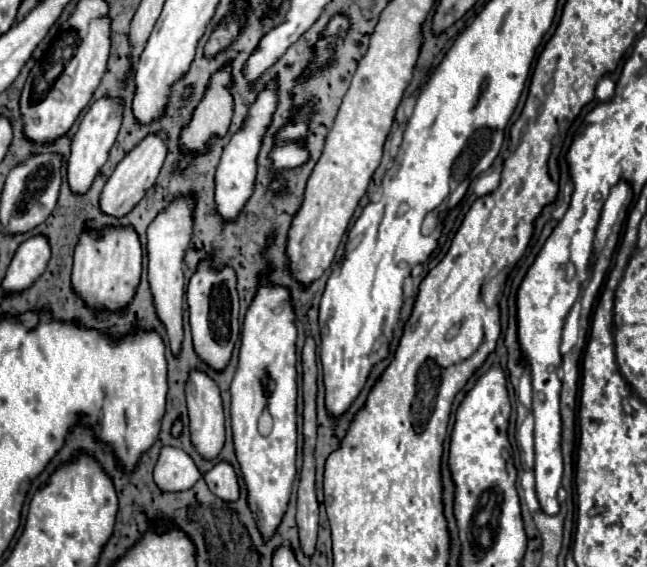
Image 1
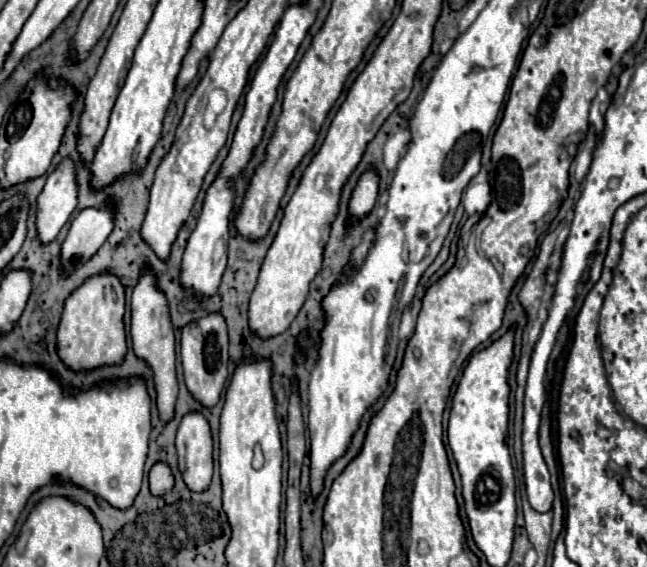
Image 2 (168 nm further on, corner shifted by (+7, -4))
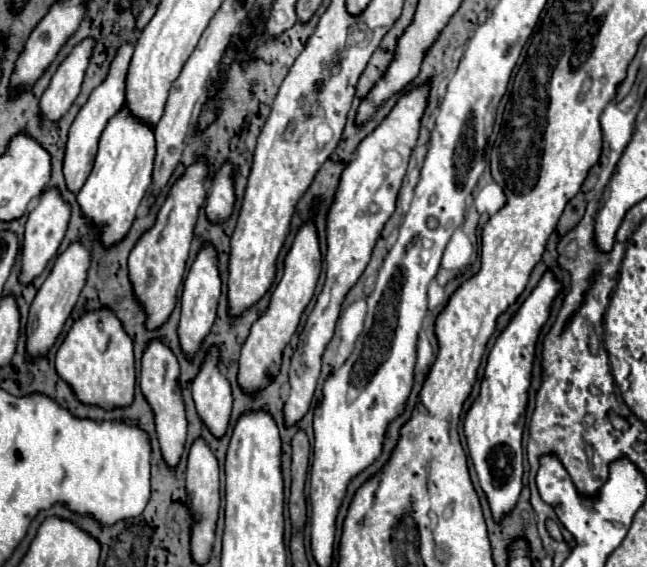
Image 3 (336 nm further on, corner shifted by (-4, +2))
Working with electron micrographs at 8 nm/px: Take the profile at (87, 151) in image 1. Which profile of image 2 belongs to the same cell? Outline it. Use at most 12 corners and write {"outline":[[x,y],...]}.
{"outline":[[68,156],[38,196],[38,238],[48,244],[78,204],[76,162]]}

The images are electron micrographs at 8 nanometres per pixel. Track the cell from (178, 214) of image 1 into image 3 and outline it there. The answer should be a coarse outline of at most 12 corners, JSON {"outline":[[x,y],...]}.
{"outline":[[153,340],[141,392],[155,418],[161,456],[175,468],[187,436],[179,362]]}

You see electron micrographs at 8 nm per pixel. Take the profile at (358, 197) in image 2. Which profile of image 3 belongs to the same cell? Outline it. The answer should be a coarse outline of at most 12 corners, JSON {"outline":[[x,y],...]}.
{"outline":[[429,84],[359,142],[327,210],[327,280],[291,360],[285,426],[307,414],[345,294],[419,138]]}

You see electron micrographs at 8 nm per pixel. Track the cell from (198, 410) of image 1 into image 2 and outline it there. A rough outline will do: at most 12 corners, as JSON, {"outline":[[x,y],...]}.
{"outline":[[188,412],[176,434],[178,468],[190,490],[212,478],[212,430]]}

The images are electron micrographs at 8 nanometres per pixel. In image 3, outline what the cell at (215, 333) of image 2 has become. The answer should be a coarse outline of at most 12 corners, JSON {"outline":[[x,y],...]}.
{"outline":[[217,348],[193,380],[201,422],[215,438],[229,428],[231,386]]}

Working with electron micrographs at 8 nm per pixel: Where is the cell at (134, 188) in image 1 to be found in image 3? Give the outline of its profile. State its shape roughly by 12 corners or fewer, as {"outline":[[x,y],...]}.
{"outline":[[73,242],[39,288],[27,358],[47,354],[79,298],[89,250]]}

